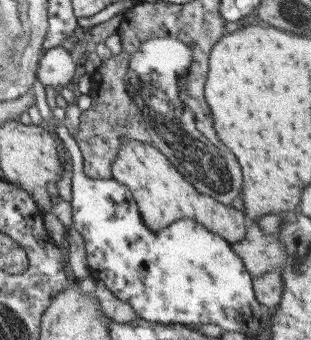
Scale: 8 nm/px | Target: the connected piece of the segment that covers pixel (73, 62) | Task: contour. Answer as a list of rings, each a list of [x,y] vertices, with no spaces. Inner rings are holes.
[[[61,46],[46,50],[38,60],[36,78],[43,85],[58,89],[65,86],[79,66],[79,57],[75,57]]]

